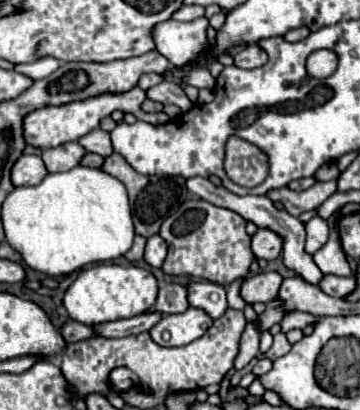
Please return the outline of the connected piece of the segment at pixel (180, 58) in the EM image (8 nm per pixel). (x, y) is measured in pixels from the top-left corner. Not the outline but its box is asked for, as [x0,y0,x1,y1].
[153,17,233,69]

